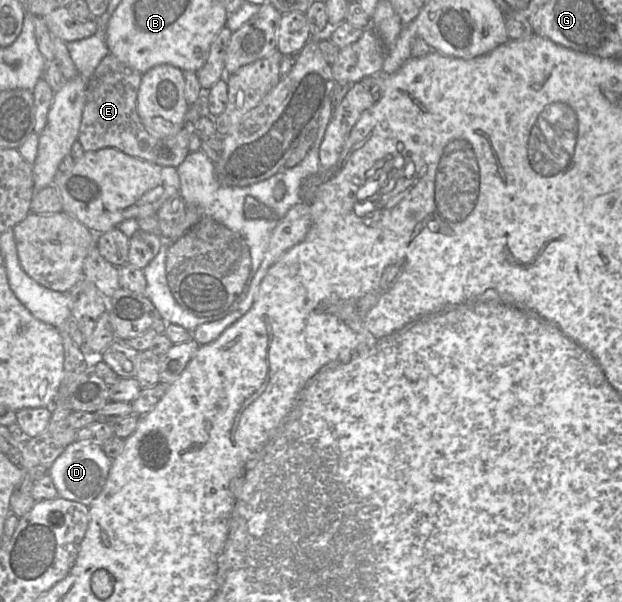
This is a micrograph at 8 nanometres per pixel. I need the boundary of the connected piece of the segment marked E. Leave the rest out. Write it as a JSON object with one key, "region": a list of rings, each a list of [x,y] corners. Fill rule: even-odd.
{"region":[[[108,53],[87,81],[86,102],[78,141],[84,151],[116,148],[128,156],[159,166],[177,168],[189,154],[189,141],[201,117],[189,107],[179,131],[170,137],[154,138],[145,129],[137,112],[137,96],[143,74]]]}

